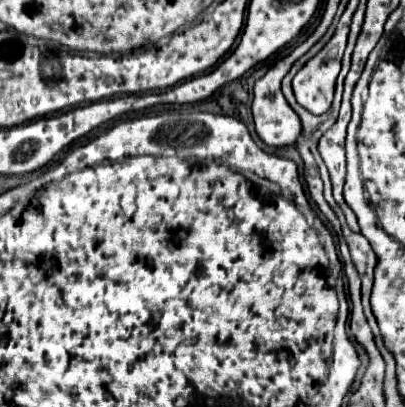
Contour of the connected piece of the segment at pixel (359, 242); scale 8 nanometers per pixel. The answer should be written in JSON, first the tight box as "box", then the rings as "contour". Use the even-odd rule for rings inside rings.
{"box":[337,211,379,341],"contour":[[[337,211],[339,217],[341,217],[341,225],[343,225],[343,235],[347,239],[347,245],[349,245],[349,251],[351,251],[351,257],[353,257],[353,263],[361,275],[361,281],[363,281],[363,289],[361,289],[361,295],[363,295],[363,309],[365,309],[365,317],[369,321],[369,327],[375,335],[375,341],[379,339],[379,327],[377,327],[377,321],[371,313],[371,307],[369,307],[369,295],[371,295],[371,285],[373,285],[373,269],[375,269],[375,263],[377,263],[377,257],[369,245],[369,241],[361,235],[361,233],[353,233],[347,225],[345,225],[345,217],[341,215],[341,211]]]}

